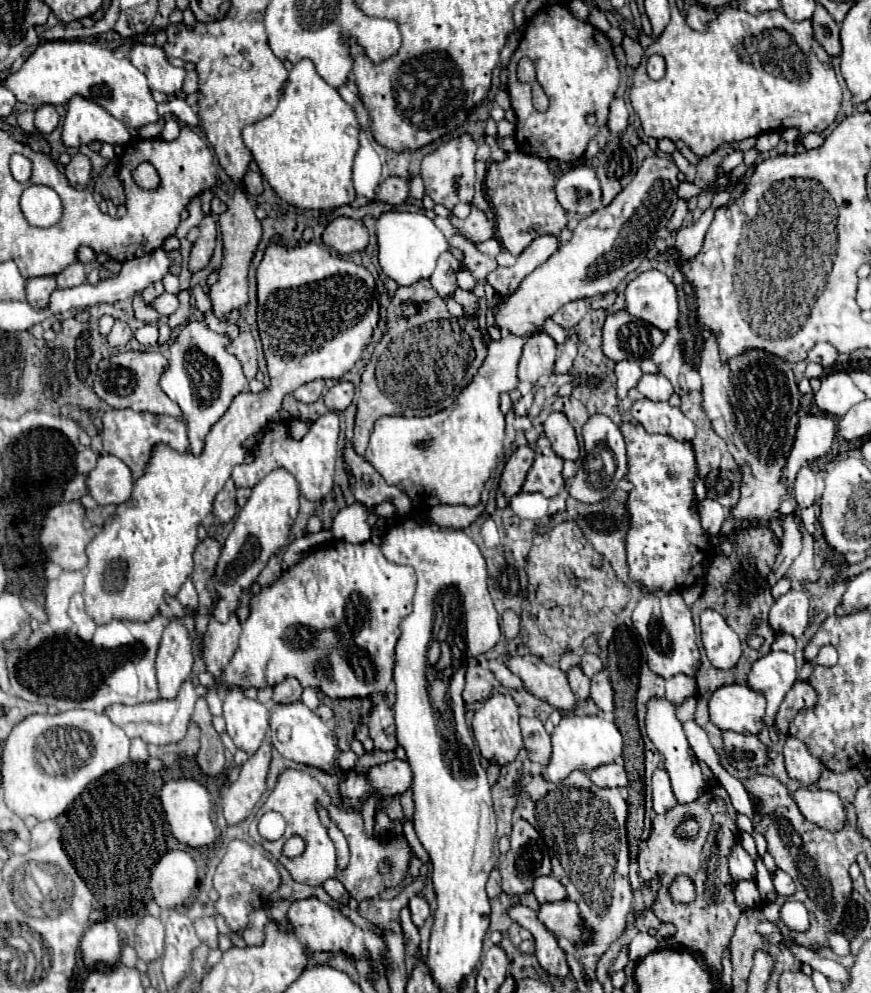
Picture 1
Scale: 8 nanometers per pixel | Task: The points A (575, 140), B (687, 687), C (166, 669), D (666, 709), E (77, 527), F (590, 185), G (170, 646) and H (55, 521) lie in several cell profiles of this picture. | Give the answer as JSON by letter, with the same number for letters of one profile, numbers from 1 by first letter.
{"A":1,"B":2,"C":3,"D":4,"E":5,"F":6,"G":3,"H":5}

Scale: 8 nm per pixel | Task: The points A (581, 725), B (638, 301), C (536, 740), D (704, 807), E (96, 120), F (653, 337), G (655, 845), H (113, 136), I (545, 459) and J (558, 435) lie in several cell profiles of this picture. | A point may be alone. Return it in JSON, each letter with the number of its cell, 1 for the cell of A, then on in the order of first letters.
{"A":1,"B":2,"C":3,"D":4,"E":5,"F":6,"G":4,"H":5,"I":7,"J":8}

